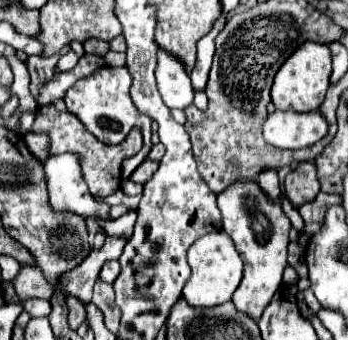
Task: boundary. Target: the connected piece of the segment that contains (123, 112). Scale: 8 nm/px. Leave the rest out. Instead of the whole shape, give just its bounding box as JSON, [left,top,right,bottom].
[65,66,153,180]

